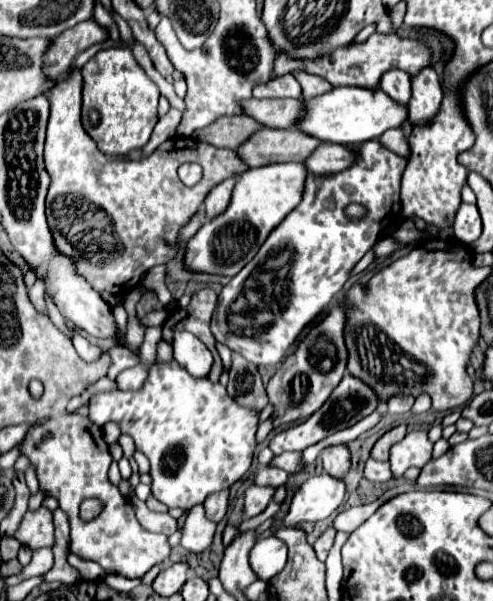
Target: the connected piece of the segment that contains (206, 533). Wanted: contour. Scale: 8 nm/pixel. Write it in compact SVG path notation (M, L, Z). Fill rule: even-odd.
M197 505L195 509L189 511L189 515L187 515L187 519L185 519L181 545L183 545L187 551L201 553L203 549L207 549L207 547L211 545L213 533L215 533L215 523L205 517L203 505Z

